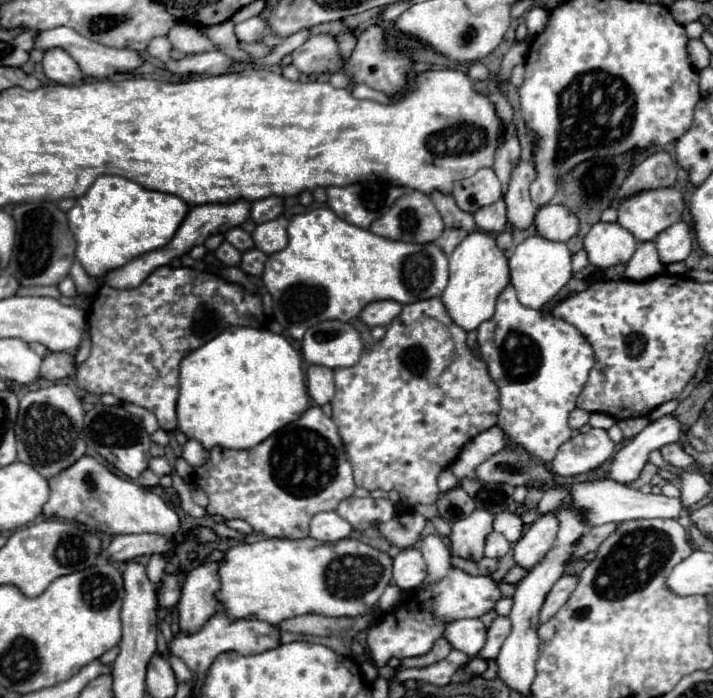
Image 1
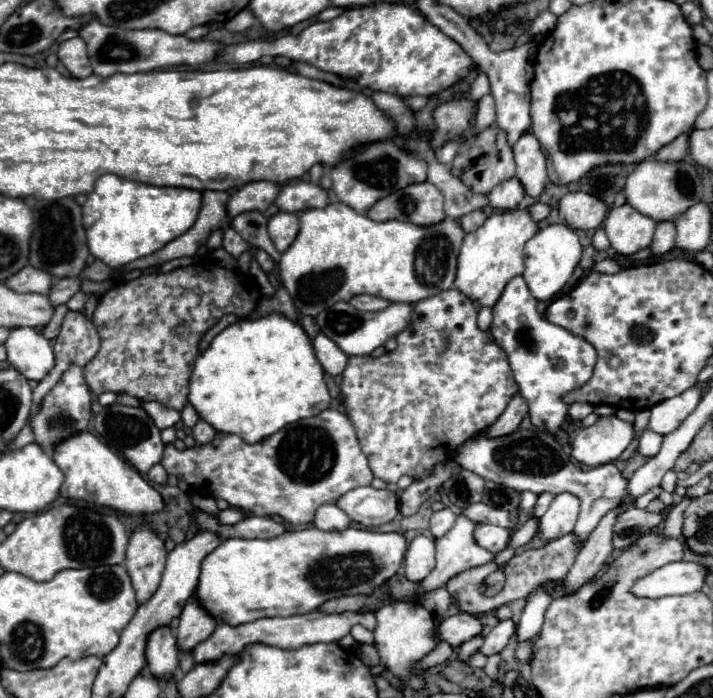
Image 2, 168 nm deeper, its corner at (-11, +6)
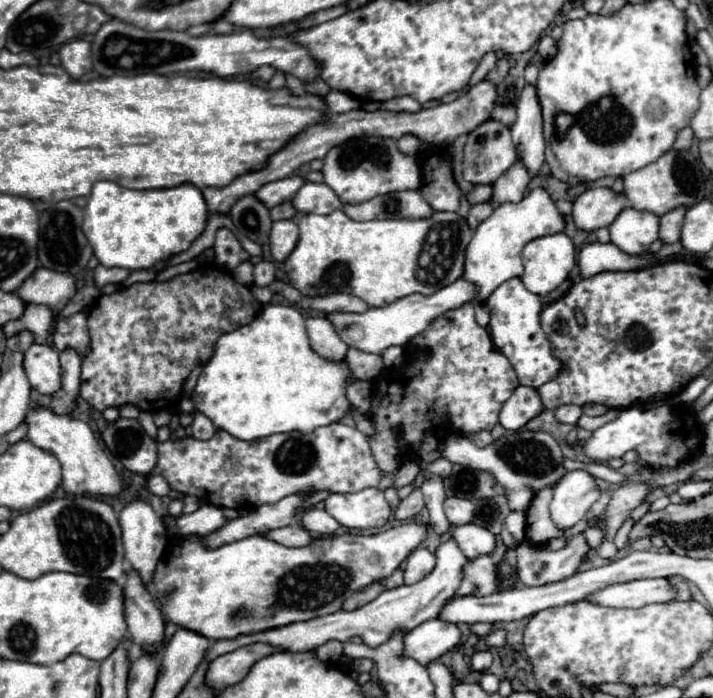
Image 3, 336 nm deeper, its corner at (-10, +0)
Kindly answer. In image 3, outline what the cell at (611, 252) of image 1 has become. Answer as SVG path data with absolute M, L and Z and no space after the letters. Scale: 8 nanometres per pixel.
M625 208L609 226L611 242L627 254L643 254L659 238L659 218L643 210Z

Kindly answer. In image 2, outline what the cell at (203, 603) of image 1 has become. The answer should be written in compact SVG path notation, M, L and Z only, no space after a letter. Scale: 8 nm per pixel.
M192 596L182 614L178 626L178 646L180 650L192 650L196 644L206 640L216 628L216 620L200 606L198 598Z

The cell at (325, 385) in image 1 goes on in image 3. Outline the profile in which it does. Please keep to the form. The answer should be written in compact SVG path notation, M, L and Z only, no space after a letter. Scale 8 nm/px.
M309 316L305 320L307 326L307 334L309 334L309 342L311 348L327 358L327 360L343 360L347 354L347 344L339 338L339 334L335 334L335 326L331 326L331 322L327 322L327 318L313 318Z

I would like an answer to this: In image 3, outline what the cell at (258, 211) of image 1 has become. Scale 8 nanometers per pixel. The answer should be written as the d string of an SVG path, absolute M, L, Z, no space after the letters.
M307 182L293 198L293 206L307 214L331 214L333 210L339 210L343 206L343 202L339 200L339 196L325 184L315 184L315 182Z

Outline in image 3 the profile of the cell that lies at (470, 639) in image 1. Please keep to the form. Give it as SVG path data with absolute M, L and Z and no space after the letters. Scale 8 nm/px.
M427 620L403 636L403 656L429 664L441 654L453 650L461 642L461 632L455 624L443 620Z

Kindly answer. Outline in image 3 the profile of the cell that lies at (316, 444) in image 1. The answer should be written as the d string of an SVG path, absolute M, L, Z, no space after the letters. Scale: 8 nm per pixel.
M141 412L137 420L143 430L155 438L159 450L159 462L149 476L159 474L173 490L221 508L241 508L245 504L257 508L263 504L275 504L289 494L309 490L359 492L377 486L383 476L371 454L369 438L343 422L321 426L311 434L273 434L253 442L237 440L225 430L217 430L211 440L185 436L181 440L159 442L151 414Z

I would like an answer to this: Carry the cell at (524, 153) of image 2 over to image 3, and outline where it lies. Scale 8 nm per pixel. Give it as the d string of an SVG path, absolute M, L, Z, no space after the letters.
M525 86L517 102L517 120L511 128L517 156L531 174L537 174L545 162L545 140L541 106L535 94L535 86Z

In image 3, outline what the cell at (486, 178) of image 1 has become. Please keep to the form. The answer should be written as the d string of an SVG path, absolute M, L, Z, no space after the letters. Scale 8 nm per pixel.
M485 120L467 136L463 176L473 184L493 184L515 160L511 130L497 120Z

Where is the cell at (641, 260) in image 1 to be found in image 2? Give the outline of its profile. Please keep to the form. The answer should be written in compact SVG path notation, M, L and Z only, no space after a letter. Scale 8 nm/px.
M660 222L656 226L656 234L650 244L652 256L664 256L666 252L670 252L674 248L674 238L676 238L674 222Z

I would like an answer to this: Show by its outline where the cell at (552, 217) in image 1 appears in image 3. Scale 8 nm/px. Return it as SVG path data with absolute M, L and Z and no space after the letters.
M591 188L575 200L573 220L577 228L593 232L597 228L609 226L625 206L625 194L617 194L611 188Z

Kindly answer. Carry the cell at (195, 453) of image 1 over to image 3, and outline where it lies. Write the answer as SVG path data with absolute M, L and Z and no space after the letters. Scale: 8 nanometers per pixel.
M197 412L195 414L195 420L193 420L193 424L191 424L191 436L193 438L197 438L197 440L209 440L215 432L217 432L217 428L213 426L213 422L205 416L205 414L201 414L201 412Z

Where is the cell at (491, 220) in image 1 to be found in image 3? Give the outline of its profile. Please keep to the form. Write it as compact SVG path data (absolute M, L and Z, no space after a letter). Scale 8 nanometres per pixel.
M517 160L507 172L503 172L497 182L493 184L493 202L519 202L527 190L527 184L531 180L529 170Z

